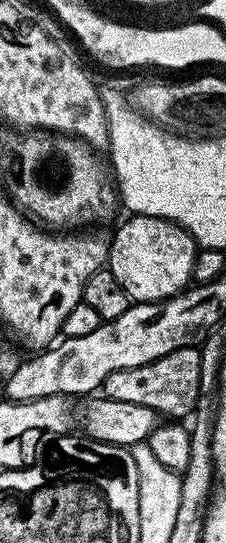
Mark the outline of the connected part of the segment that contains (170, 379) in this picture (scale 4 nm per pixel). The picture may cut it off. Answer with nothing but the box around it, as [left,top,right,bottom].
[101,348,201,418]

